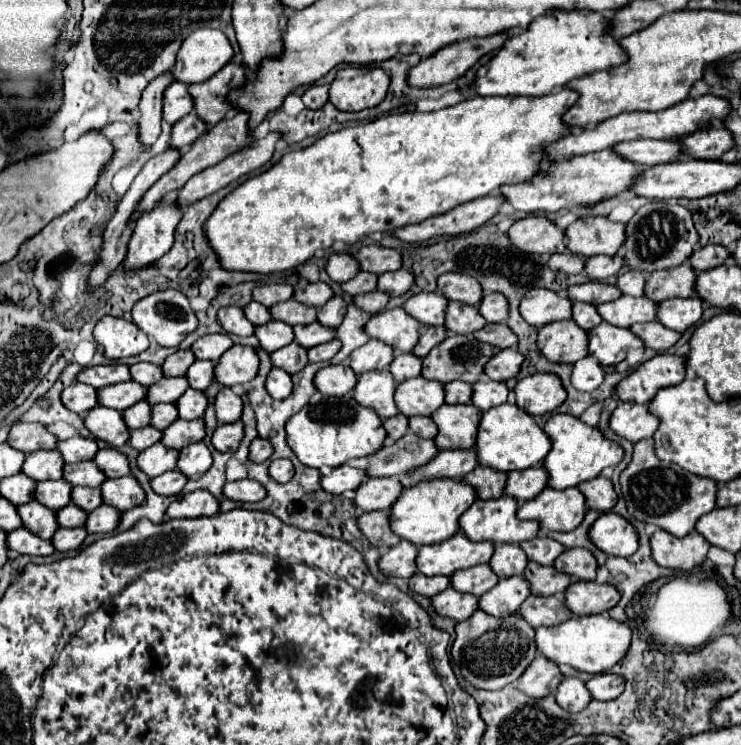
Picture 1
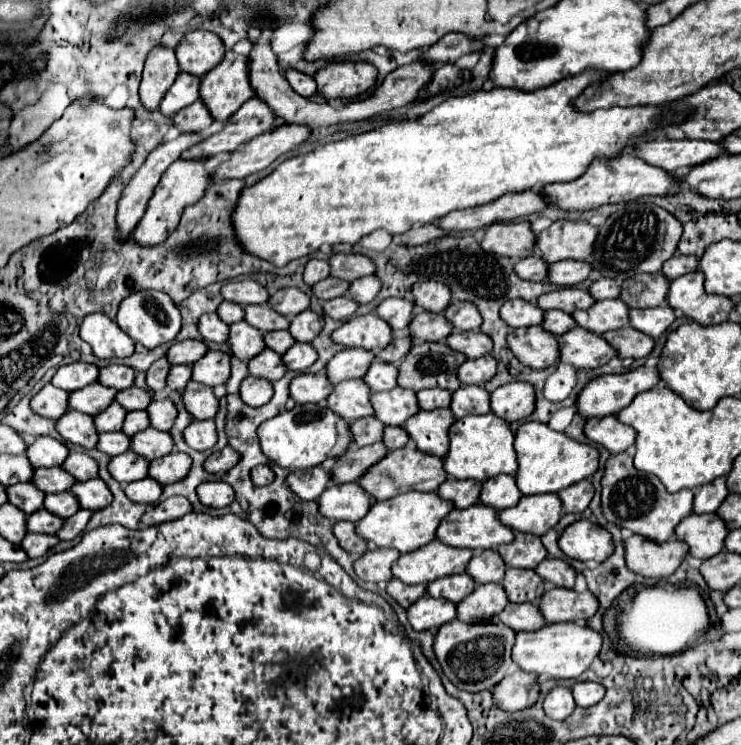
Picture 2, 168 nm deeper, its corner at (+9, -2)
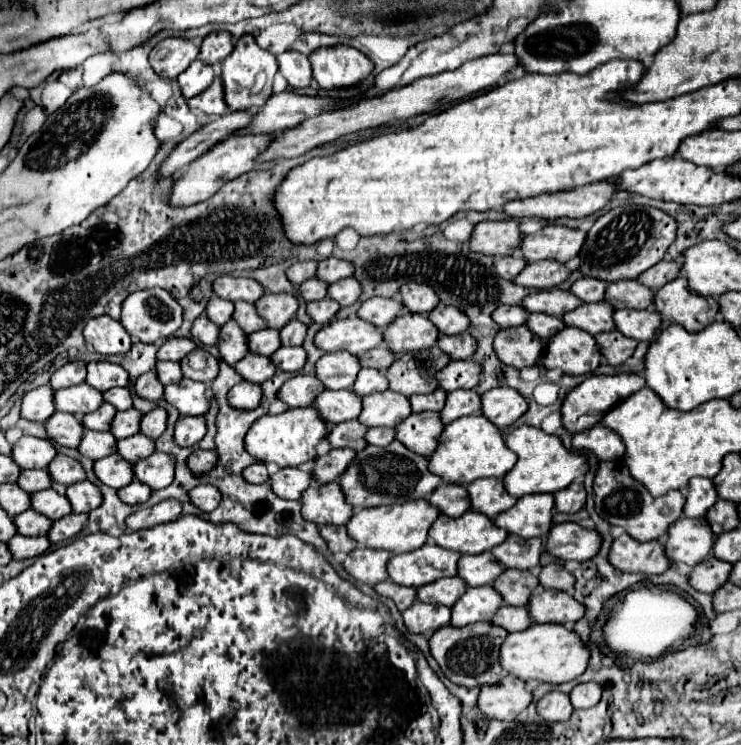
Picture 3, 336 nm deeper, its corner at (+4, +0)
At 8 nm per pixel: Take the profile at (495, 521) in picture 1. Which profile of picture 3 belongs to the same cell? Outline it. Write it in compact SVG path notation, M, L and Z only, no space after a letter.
M467 511L453 519L441 515L429 529L431 539L445 549L459 551L463 555L477 555L503 543L509 533L497 527L493 519L477 511Z

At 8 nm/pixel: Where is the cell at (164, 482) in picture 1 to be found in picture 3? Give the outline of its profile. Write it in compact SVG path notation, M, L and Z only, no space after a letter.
M135 479L135 481L131 481L127 487L119 489L117 493L119 493L119 497L121 497L127 505L137 505L137 503L147 503L149 497L151 497L151 493L153 493L153 489L151 489L149 485L143 485L141 481Z

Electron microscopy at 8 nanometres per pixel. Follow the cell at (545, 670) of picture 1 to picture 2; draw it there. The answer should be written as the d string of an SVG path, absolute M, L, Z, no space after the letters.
M514 671L512 675L506 675L492 691L492 699L502 711L522 711L536 703L540 693L540 687L536 683L534 675L528 675L524 671Z

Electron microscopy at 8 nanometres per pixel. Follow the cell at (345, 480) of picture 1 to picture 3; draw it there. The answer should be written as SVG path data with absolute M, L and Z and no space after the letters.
M291 467L279 469L271 475L271 487L283 499L301 499L303 491L307 491L313 485L313 481L313 473Z

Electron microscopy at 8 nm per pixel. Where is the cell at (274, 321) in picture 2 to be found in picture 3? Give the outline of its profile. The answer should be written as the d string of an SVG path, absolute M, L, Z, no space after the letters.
M235 301L233 319L239 323L239 327L245 333L255 333L255 331L267 329L267 321L257 313L255 305L247 303L247 301Z

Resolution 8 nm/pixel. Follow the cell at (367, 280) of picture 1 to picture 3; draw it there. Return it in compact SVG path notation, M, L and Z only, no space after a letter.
M317 277L305 281L301 287L301 295L305 301L319 301L319 299L325 299L327 297L327 289L329 289L329 283L325 281L319 281Z

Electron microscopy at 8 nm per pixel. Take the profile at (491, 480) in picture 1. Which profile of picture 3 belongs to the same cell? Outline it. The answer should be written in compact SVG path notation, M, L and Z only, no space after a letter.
M441 483L431 495L429 503L435 505L443 515L449 515L449 517L461 517L471 507L467 489L455 483Z

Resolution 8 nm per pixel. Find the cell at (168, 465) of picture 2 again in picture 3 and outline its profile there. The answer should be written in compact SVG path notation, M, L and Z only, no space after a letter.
M153 453L151 457L133 465L135 477L151 489L163 489L175 479L175 459L169 453Z

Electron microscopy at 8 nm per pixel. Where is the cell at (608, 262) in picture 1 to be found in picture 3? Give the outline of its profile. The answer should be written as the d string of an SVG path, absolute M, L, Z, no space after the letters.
M539 261L539 263L529 263L523 273L515 279L517 285L523 287L535 287L535 289L551 289L569 279L571 269L567 269L559 261Z

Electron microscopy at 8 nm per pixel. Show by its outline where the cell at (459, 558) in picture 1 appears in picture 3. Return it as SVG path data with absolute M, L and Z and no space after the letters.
M425 543L417 551L395 555L387 563L387 573L393 583L405 587L421 587L441 577L457 575L459 557L461 553L443 549L435 543Z

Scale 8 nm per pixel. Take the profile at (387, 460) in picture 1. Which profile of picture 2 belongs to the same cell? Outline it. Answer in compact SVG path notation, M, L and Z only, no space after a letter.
M374 443L370 447L352 447L346 451L346 455L340 455L336 465L332 467L332 481L334 483L350 483L364 475L364 471L374 465L378 459L382 459L388 453L388 449L382 443Z

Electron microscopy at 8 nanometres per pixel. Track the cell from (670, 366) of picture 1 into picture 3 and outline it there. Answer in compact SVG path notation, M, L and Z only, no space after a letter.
M621 373L621 375L591 375L587 377L581 385L577 385L575 389L569 391L569 395L563 401L561 413L563 413L563 425L573 431L585 431L595 427L607 411L611 411L615 405L619 405L619 401L625 401L629 395L637 393L639 389L645 387L645 379L641 375L635 373Z

